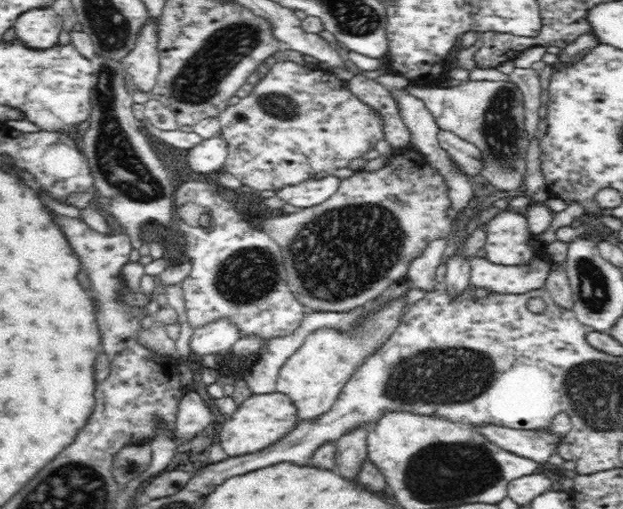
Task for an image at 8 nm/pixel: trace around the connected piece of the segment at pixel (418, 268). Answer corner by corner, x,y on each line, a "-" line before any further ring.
450,238
435,239
428,244
420,257
410,262
407,277
411,288
420,289
422,293
434,292
442,288
442,283
436,280
438,265
445,263
444,249

